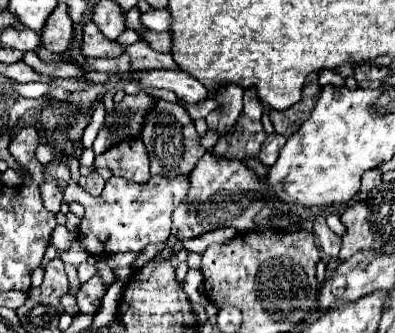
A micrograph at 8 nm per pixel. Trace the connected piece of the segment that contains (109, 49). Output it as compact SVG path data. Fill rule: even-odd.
M88 21L84 25L82 53L86 57L118 57L124 53L124 47L118 41L104 39L104 35L100 35L100 29L96 27L96 23Z

